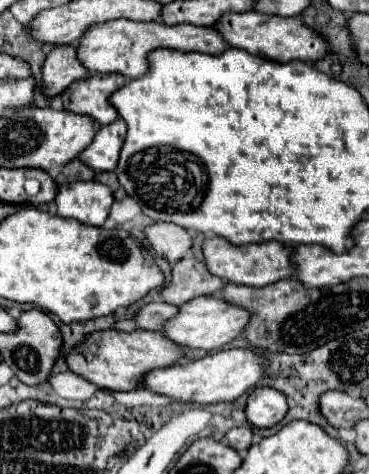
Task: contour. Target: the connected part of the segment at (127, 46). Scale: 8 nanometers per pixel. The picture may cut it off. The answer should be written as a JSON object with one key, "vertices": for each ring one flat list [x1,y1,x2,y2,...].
{"vertices":[[111,20,89,28,79,42,79,60,99,74,123,74,125,78,141,78,149,70,149,52,157,48,197,50,207,54,223,54,227,42,215,28,203,28,193,24,163,24,163,22,135,22,135,20]]}

